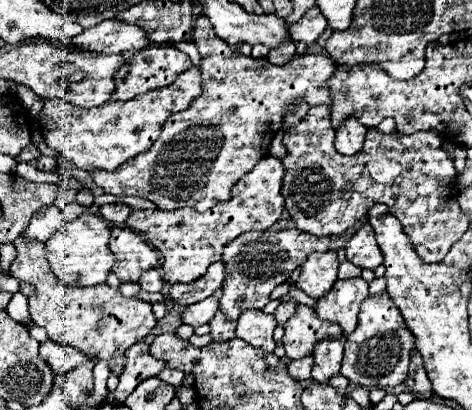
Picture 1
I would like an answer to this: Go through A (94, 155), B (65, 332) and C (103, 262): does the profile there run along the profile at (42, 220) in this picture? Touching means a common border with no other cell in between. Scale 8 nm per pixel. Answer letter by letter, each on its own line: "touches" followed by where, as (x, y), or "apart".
A: apart
B: touches (31, 240)
C: touches (55, 232)

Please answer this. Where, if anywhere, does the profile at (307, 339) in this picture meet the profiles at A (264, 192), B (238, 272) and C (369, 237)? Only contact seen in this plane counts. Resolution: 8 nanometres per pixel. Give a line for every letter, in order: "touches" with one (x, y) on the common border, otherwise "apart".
A: apart
B: apart
C: apart

